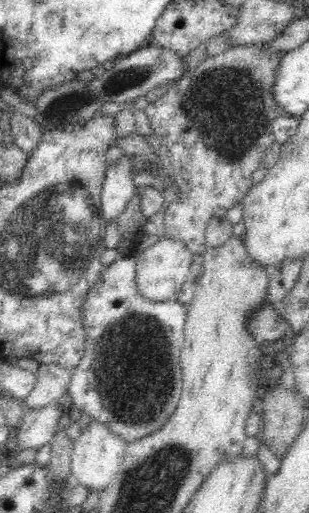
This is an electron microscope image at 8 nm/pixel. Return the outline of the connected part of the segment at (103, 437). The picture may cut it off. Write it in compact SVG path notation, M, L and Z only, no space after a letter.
M91 418L81 435L73 441L71 474L79 484L90 490L107 488L125 461L127 444L122 437L114 434L106 423Z

